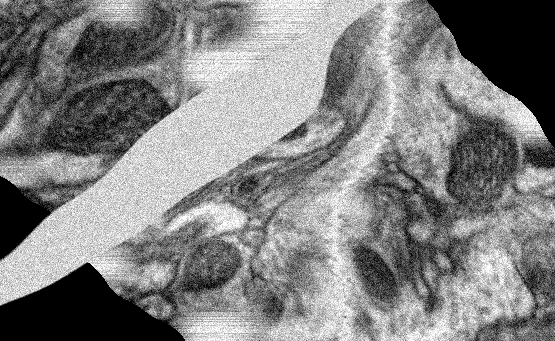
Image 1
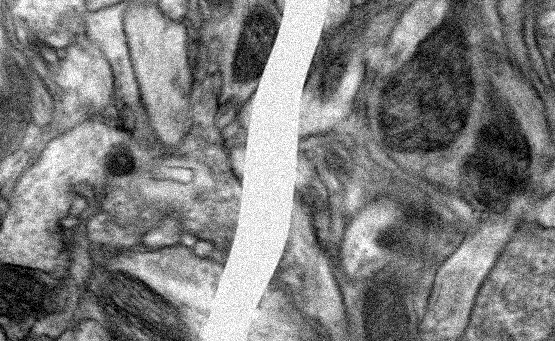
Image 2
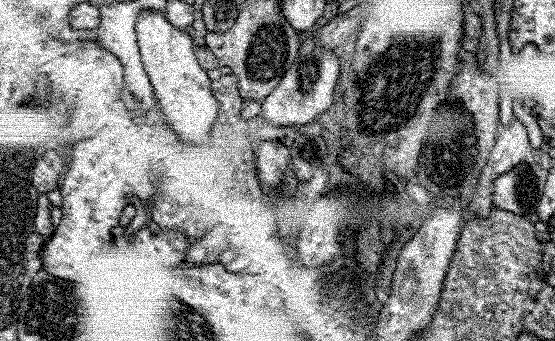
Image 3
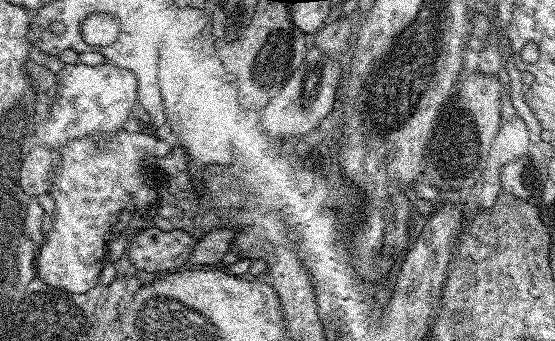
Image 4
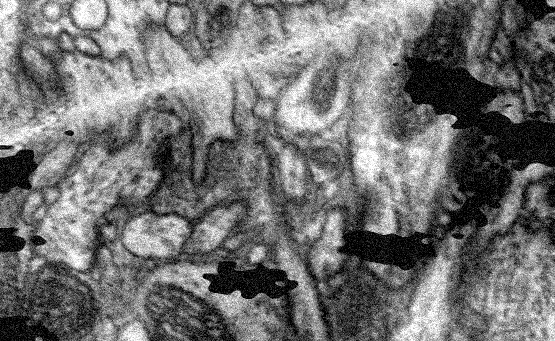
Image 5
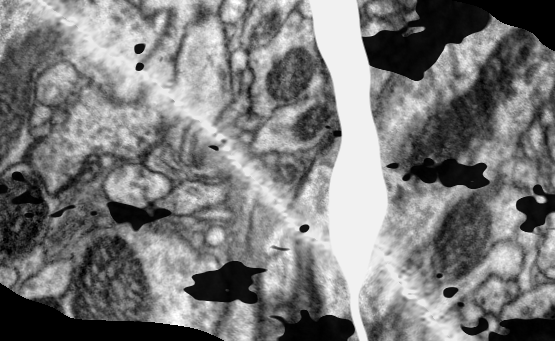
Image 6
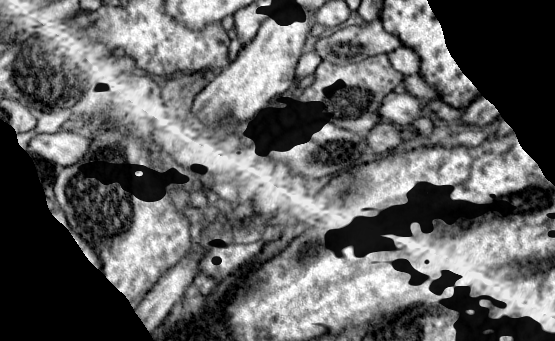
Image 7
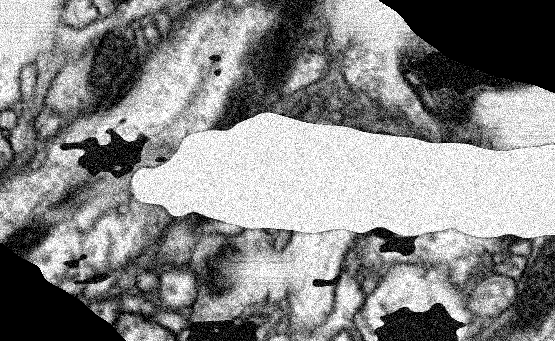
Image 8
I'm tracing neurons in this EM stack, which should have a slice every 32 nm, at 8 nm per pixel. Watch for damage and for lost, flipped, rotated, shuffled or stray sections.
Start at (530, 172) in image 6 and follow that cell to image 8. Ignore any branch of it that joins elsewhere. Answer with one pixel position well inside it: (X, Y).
(48, 123)

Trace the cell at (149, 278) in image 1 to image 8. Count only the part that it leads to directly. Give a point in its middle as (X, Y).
(177, 287)

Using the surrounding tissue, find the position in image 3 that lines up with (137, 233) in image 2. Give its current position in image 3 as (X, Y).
(180, 250)

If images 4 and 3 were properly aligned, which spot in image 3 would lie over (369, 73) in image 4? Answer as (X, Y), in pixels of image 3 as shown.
(366, 74)

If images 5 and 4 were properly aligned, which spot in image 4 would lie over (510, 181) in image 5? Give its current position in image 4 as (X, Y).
(488, 164)

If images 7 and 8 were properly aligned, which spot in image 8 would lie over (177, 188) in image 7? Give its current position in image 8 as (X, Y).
(373, 112)

